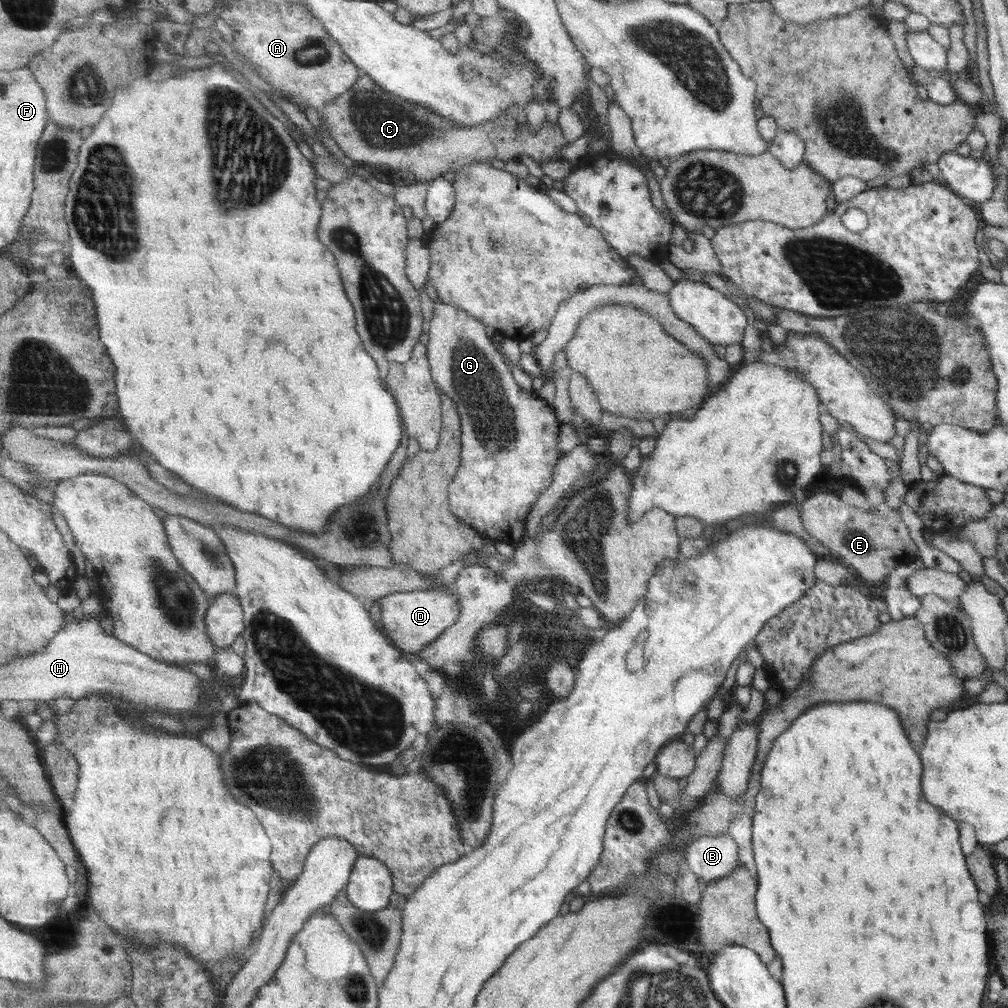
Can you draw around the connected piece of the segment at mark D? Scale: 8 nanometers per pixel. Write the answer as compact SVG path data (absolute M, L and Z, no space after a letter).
M414 590L391 593L379 600L385 630L383 632L398 649L404 652L419 653L434 643L443 632L457 623L461 616L459 600L447 590Z

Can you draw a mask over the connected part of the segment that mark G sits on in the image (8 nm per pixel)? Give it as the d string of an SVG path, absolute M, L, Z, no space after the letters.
M437 298L428 332L430 339L426 345L434 381L440 392L459 404L459 415L462 416L462 463L450 486L451 511L477 529L479 534L489 536L495 545L496 542L507 542L520 546L527 530L526 519L541 492L551 485L555 464L559 456L563 457L557 450L556 440L561 422L551 404L519 387L506 356L493 346L493 340L487 336L485 324L467 309L443 303Z

